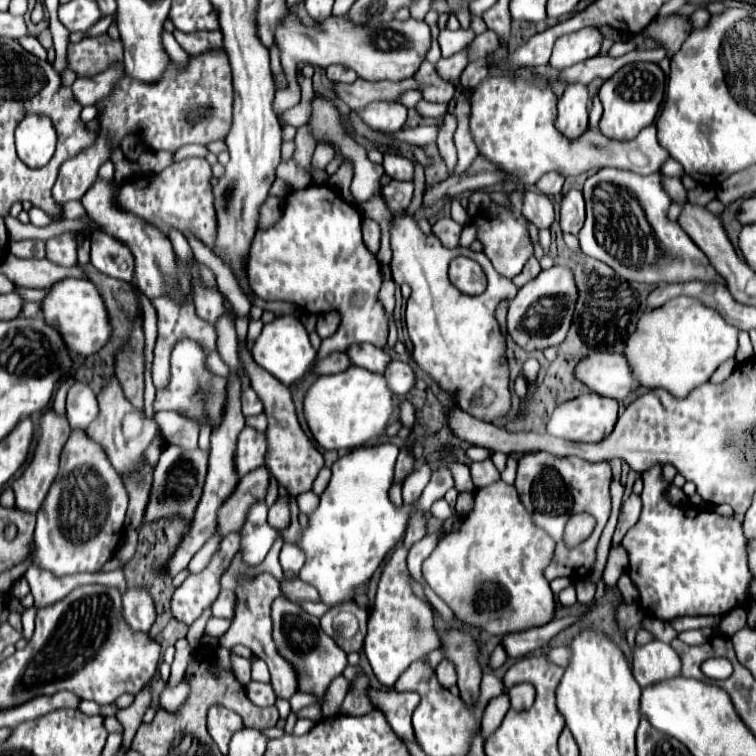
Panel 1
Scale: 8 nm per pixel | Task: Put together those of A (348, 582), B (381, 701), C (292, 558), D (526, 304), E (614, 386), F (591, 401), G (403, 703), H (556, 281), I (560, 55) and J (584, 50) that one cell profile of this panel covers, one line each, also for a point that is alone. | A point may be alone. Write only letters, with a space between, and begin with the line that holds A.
A
B G
C
D H
E
F
I J

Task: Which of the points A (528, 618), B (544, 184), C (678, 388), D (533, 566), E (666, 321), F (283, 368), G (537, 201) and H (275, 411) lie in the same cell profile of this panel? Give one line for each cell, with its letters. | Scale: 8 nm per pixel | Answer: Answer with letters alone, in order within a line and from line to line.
A D
B
C E
F
G
H

